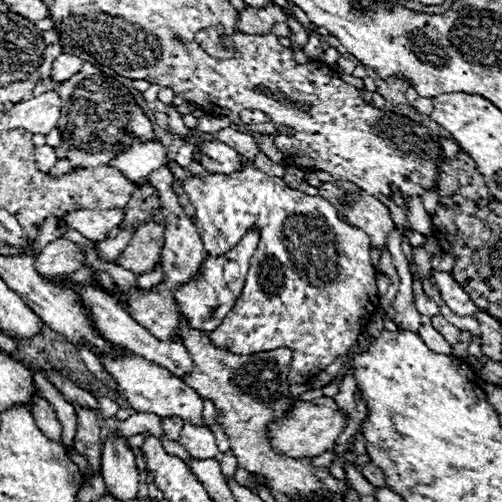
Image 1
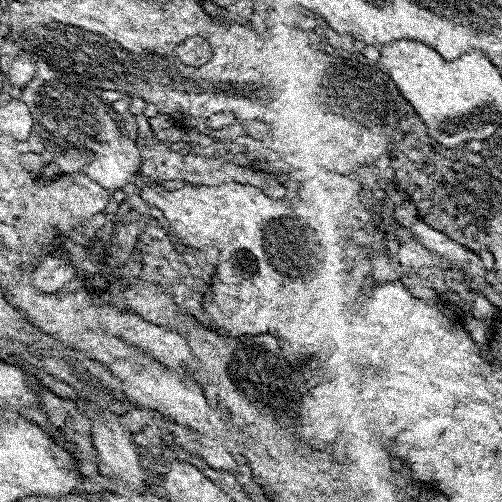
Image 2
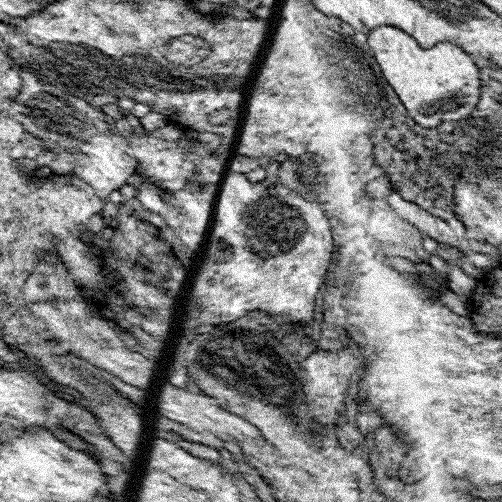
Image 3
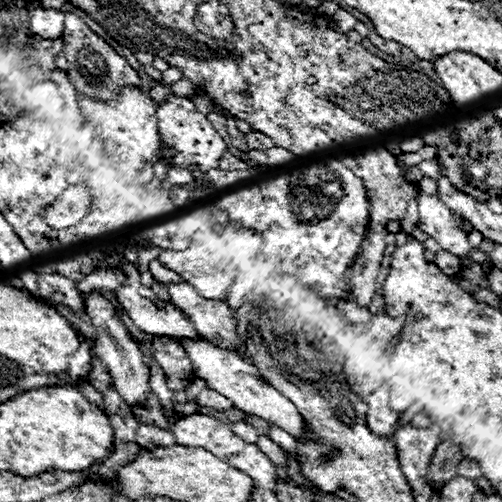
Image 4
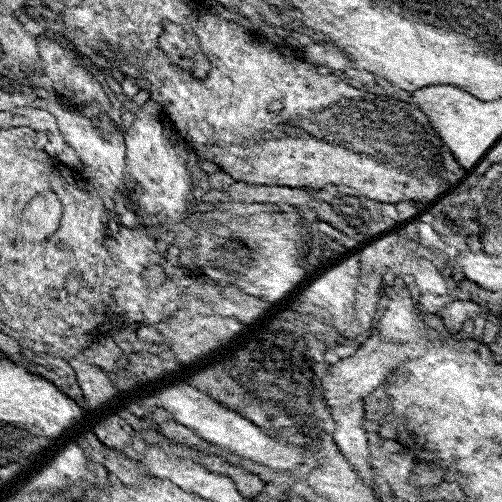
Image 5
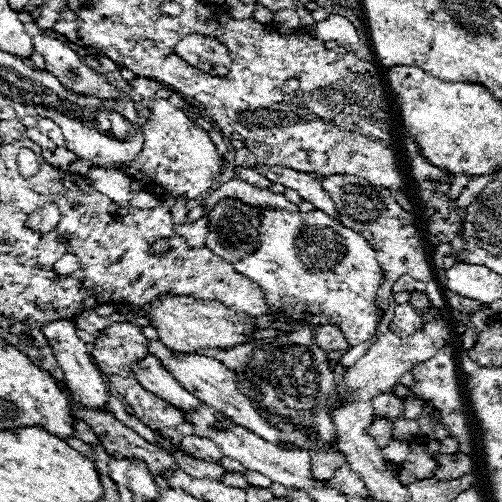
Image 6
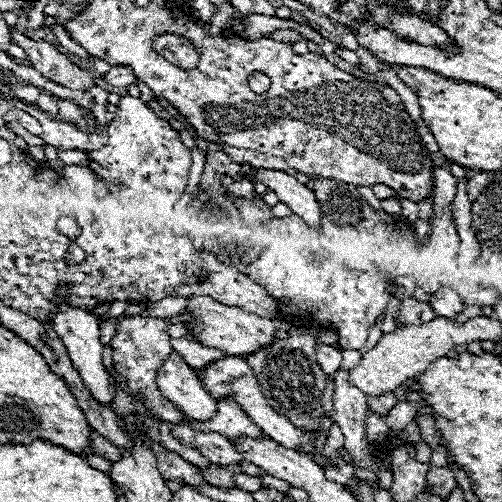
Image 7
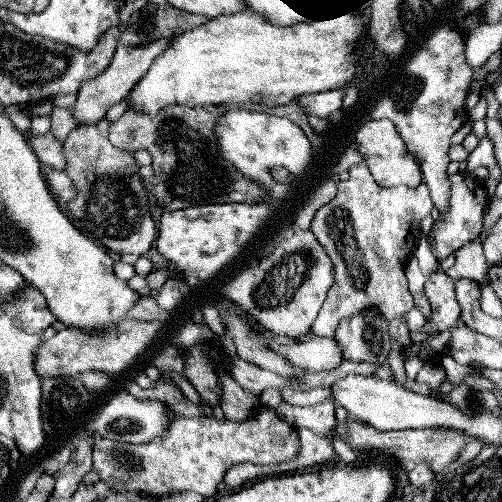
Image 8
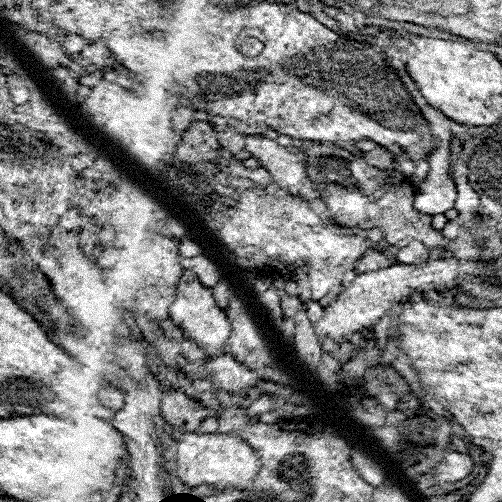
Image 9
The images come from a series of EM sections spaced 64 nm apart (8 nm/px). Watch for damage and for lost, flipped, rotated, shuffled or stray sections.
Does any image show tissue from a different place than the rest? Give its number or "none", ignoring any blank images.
8

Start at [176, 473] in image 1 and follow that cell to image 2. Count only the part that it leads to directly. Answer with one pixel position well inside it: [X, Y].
[185, 484]

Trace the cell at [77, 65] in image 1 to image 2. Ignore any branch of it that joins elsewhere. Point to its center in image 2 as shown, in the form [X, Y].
[22, 70]

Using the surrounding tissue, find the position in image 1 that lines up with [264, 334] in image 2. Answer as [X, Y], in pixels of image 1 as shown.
[279, 347]

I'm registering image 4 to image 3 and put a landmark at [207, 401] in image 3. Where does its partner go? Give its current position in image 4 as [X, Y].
[251, 370]

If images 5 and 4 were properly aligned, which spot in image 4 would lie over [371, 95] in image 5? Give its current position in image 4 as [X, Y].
[396, 66]

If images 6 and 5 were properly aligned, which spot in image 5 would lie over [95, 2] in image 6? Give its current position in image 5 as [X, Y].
[90, 0]

